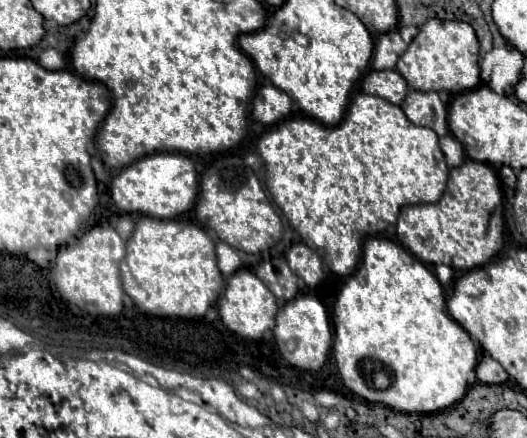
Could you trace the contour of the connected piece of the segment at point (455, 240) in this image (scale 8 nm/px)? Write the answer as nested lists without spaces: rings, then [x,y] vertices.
[[[466,160],[462,166],[452,168],[448,188],[444,196],[436,204],[414,204],[402,206],[396,222],[396,232],[400,244],[420,258],[426,264],[446,264],[454,270],[472,270],[476,266],[484,266],[490,262],[502,248],[502,234],[504,234],[504,220],[502,220],[502,194],[498,176],[488,164]]]

